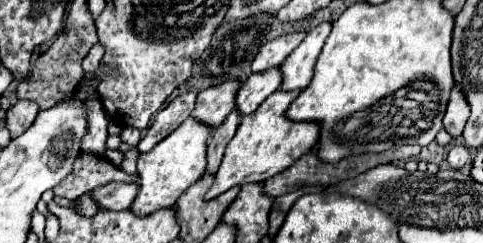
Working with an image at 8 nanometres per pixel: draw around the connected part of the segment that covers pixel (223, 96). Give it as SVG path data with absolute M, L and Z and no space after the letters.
M224 80L222 84L210 86L198 94L196 108L192 110L192 116L196 120L204 120L206 124L212 124L214 128L224 122L224 118L234 110L234 100L240 90L238 80Z

